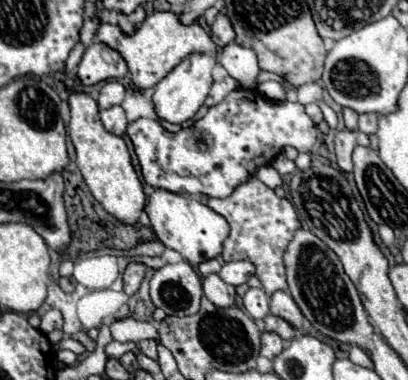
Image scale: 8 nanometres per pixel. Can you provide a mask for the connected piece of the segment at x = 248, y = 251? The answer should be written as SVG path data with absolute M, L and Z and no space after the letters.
M250 178L246 184L238 186L228 198L208 198L208 206L226 218L230 224L230 236L224 240L222 260L250 260L256 266L256 276L260 278L268 296L276 290L286 290L286 274L282 264L282 254L292 240L294 232L300 228L298 214L286 198L278 198L272 188L268 188L258 178Z

